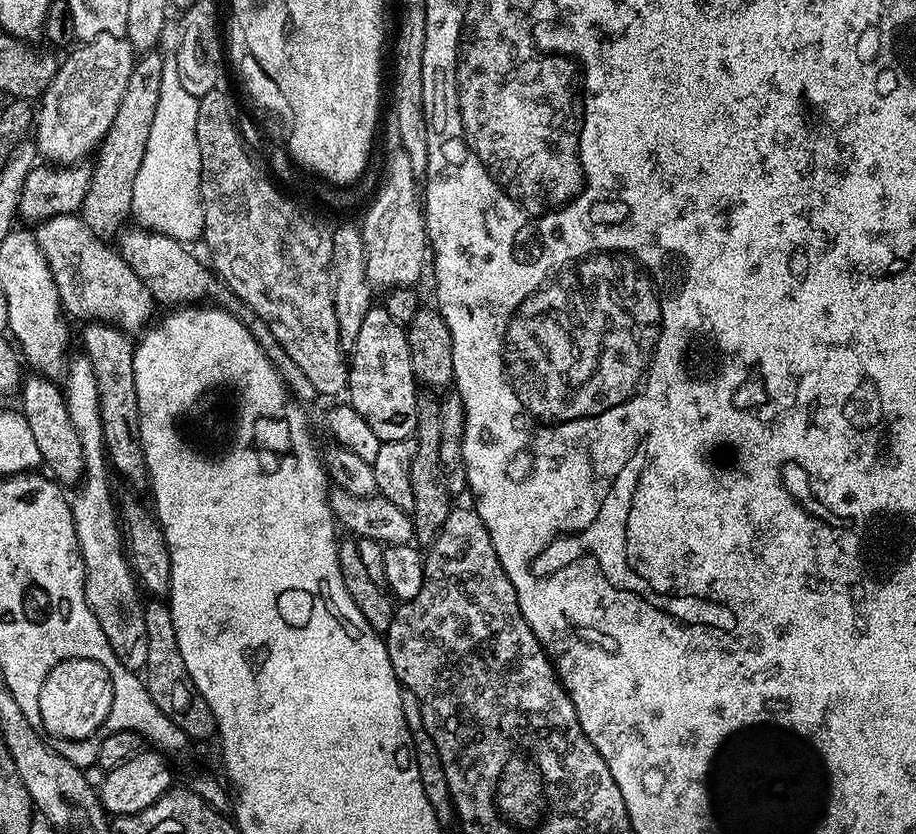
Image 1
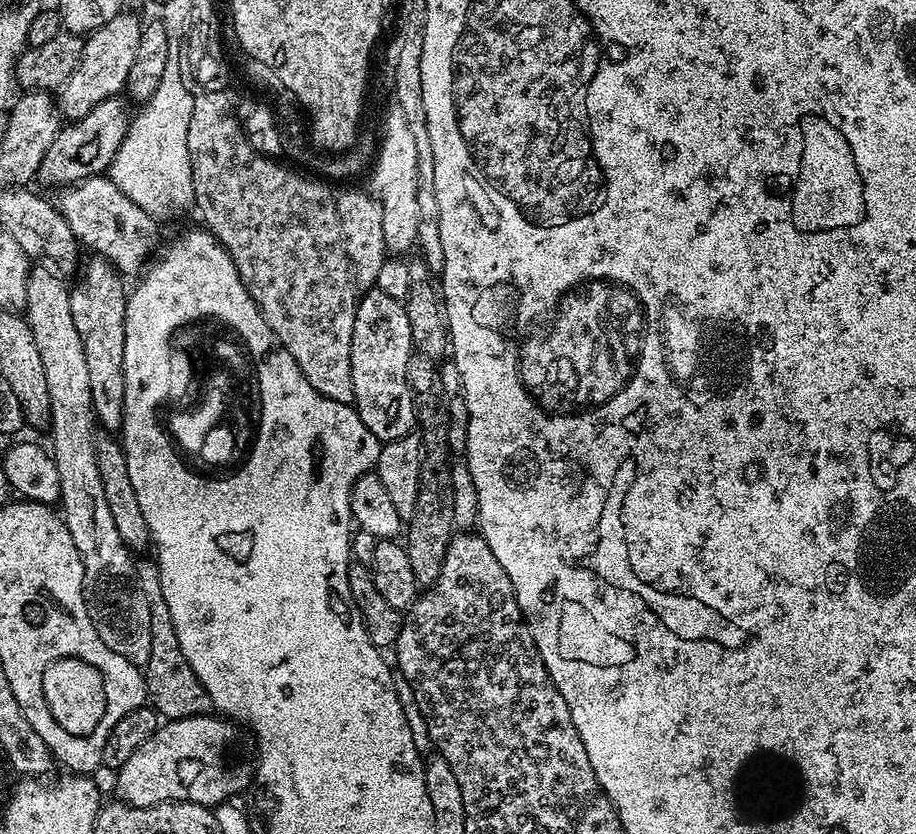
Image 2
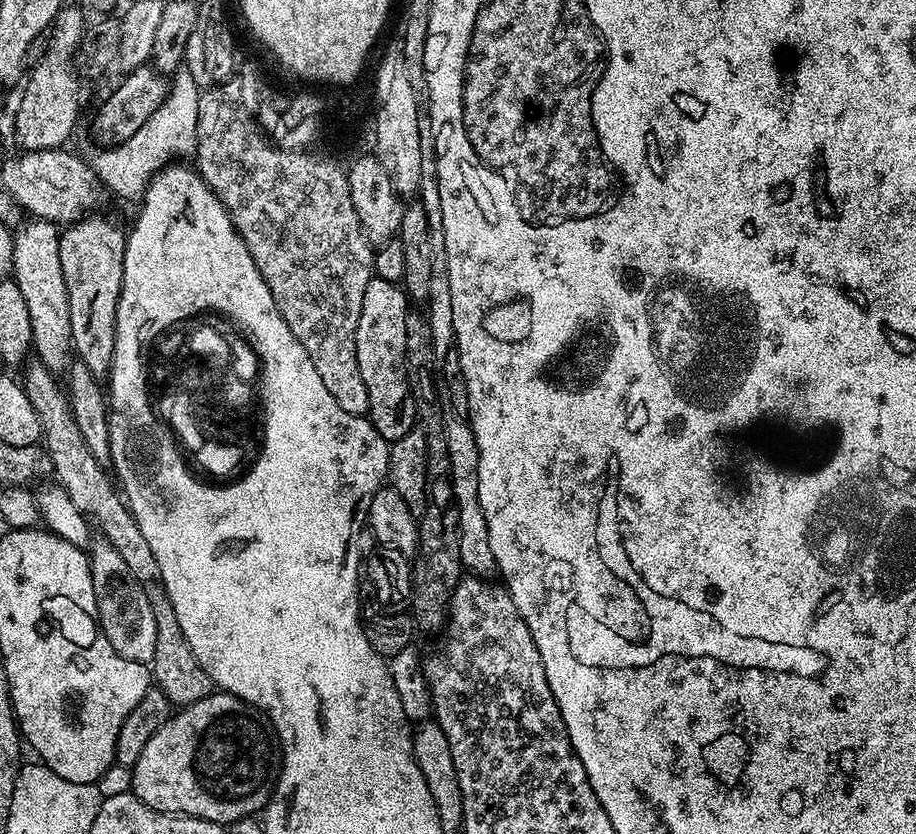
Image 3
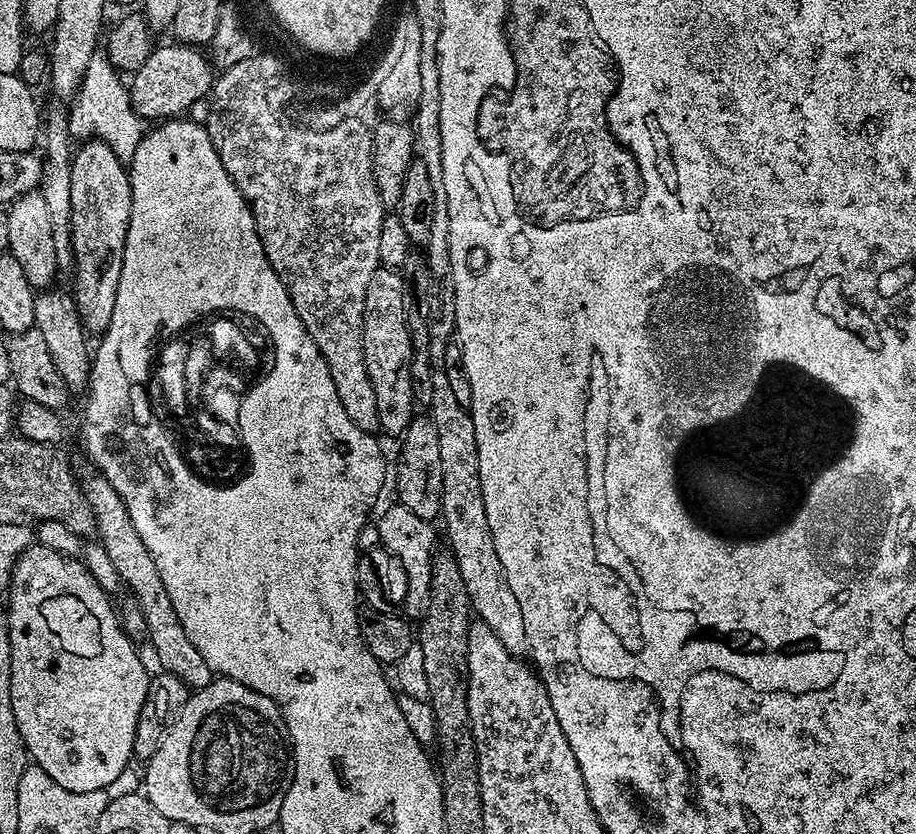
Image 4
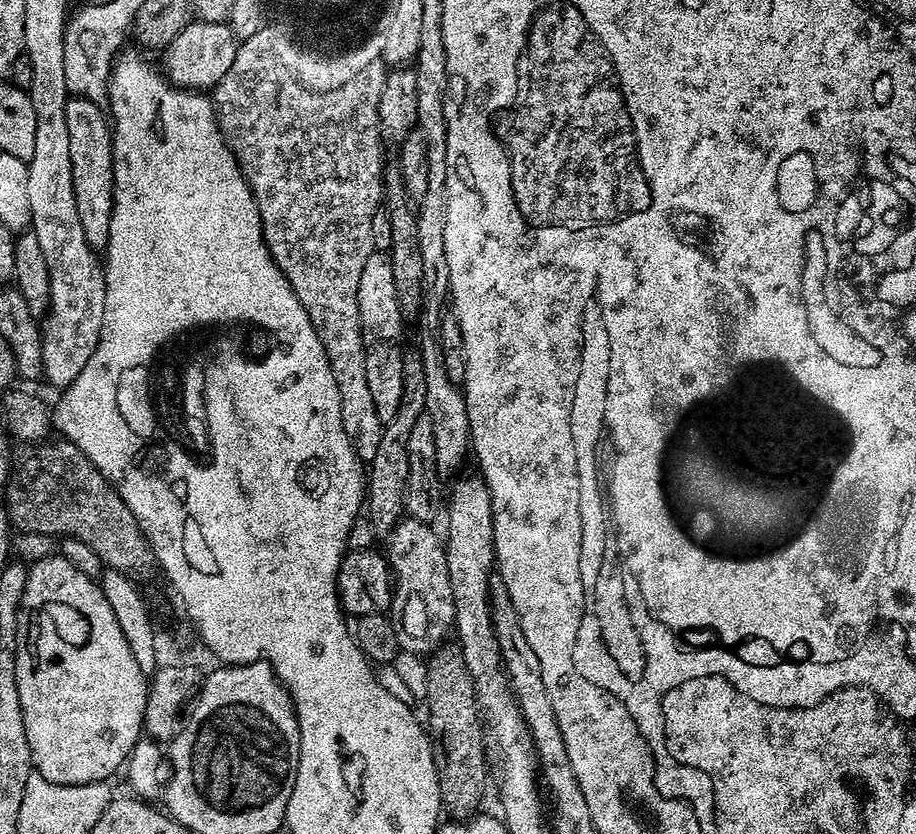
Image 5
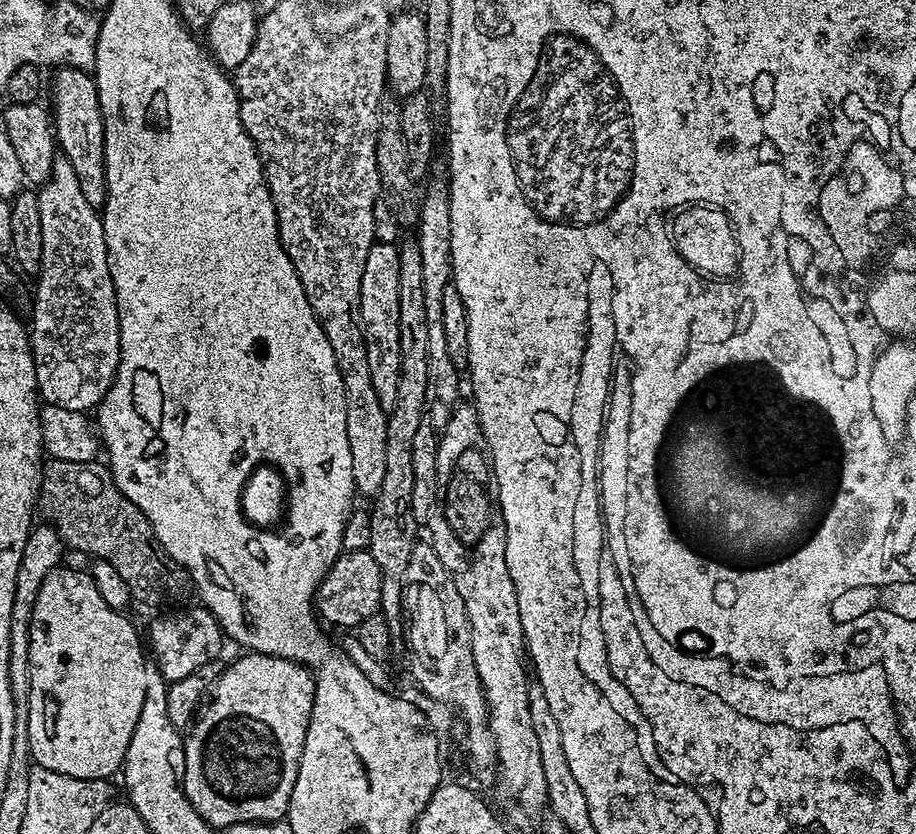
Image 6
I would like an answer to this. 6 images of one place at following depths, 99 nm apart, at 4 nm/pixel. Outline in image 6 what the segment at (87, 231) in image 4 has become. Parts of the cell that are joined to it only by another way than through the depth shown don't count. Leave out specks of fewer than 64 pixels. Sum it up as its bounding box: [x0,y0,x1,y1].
[50,67,108,210]

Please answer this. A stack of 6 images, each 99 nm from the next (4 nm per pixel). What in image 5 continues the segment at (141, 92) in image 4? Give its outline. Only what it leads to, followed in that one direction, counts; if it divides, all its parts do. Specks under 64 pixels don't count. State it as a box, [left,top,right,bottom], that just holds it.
[162,19,238,90]

